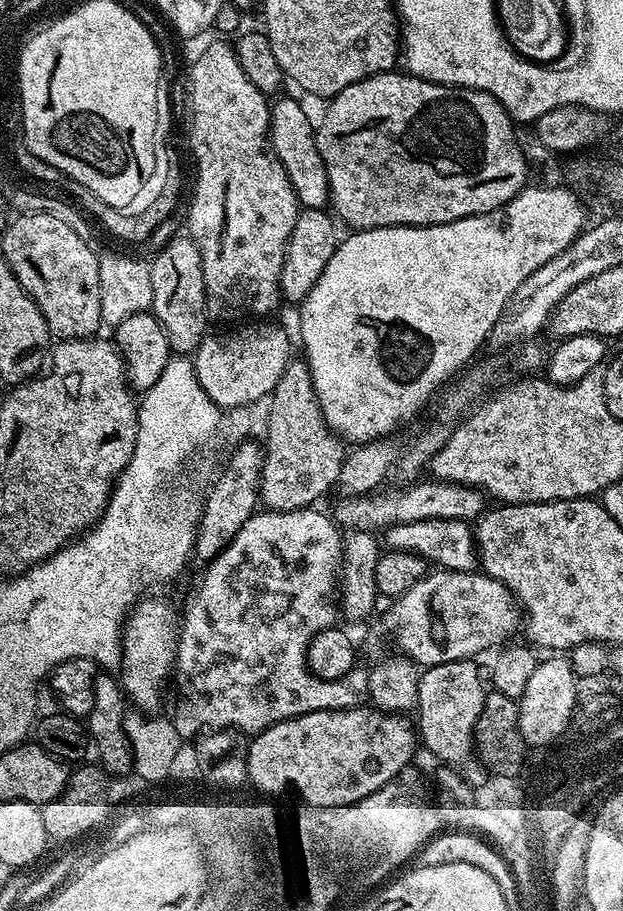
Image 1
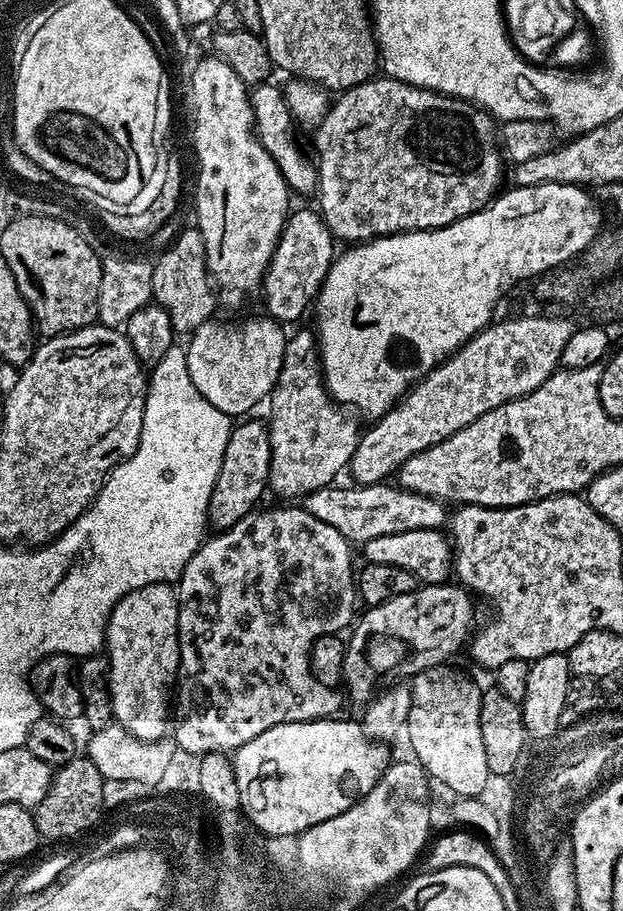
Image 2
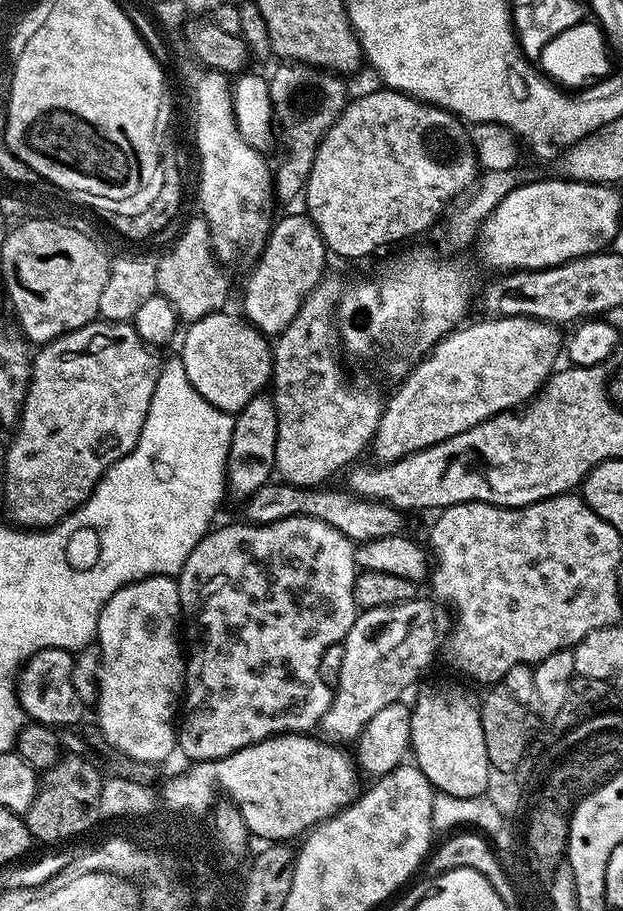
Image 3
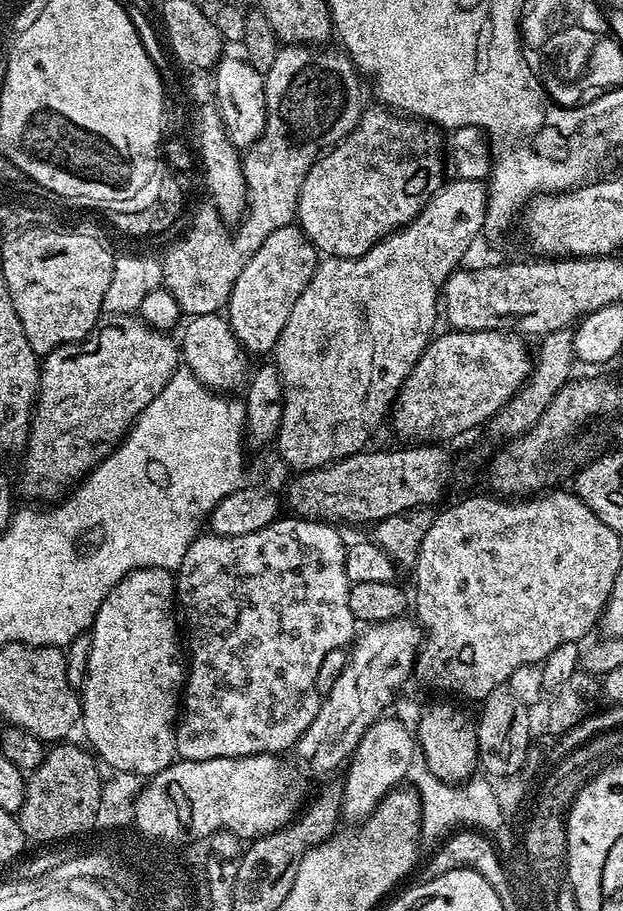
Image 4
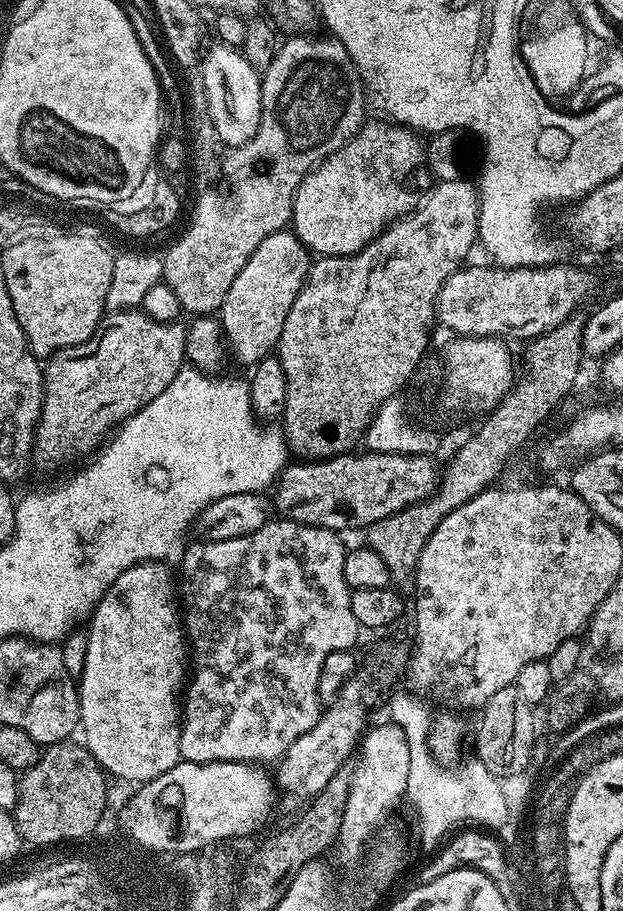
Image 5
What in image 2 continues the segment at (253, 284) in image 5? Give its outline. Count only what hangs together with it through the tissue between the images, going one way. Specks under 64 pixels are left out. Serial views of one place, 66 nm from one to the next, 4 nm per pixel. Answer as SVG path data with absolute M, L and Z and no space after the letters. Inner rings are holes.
M315 207L300 208L297 212L295 209L284 223L280 241L264 276L262 301L268 307L265 308L267 315L273 320L287 322L298 319L307 308L309 311L337 252L337 241L319 211Z

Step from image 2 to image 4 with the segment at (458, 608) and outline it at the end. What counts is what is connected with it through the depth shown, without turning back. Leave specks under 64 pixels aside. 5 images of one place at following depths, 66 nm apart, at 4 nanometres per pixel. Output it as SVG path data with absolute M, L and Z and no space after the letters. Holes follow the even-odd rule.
M401 618L367 625L355 637L350 648L348 664L334 682L334 686L321 699L320 709L314 722L310 722L308 729L296 741L294 752L297 752L316 772L332 772L340 763L341 767L351 757L358 742L362 742L362 734L366 734L366 730L370 730L372 723L387 713L384 712L387 708L389 711L393 707L398 696L396 691L407 682L408 675L410 677L413 675L421 647L422 629L415 619Z

